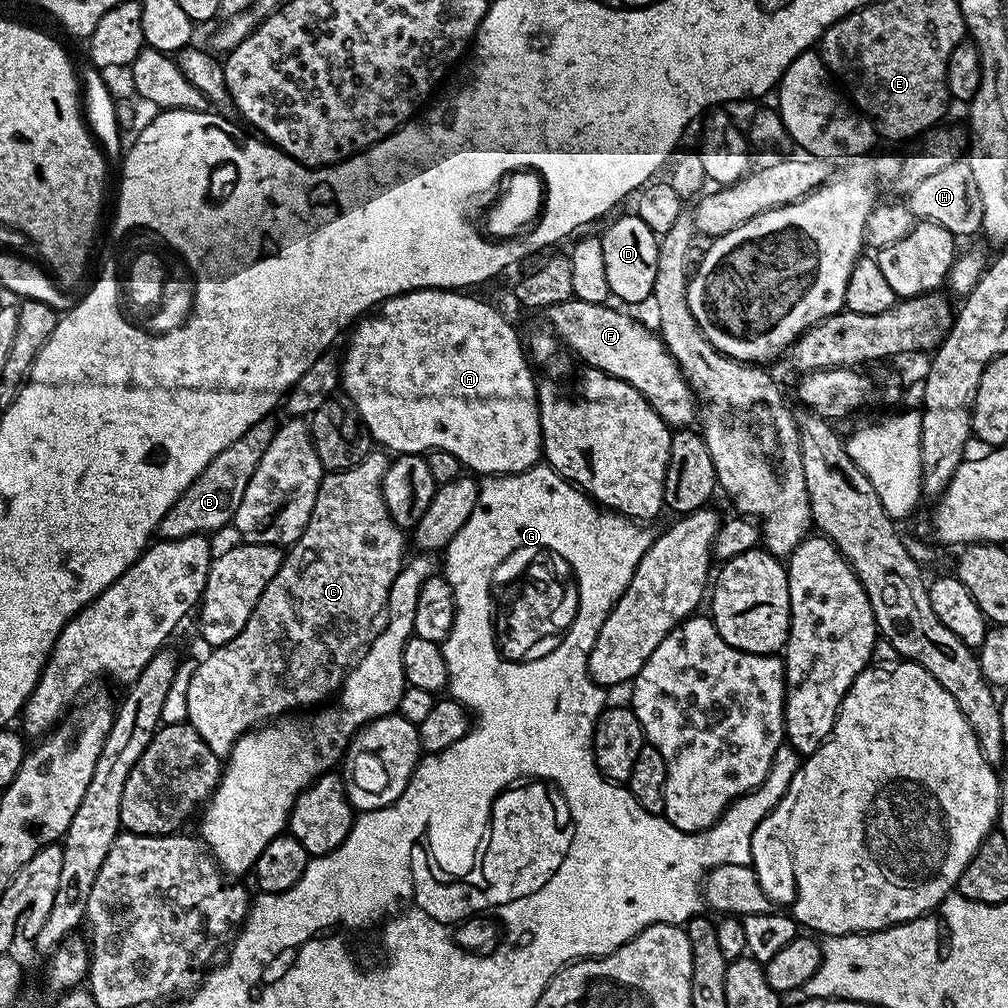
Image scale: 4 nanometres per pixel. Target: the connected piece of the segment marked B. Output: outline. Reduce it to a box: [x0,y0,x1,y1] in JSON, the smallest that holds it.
[158,418,277,540]

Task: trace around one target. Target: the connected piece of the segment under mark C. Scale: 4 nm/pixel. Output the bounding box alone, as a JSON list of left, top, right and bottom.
[186,450,406,758]

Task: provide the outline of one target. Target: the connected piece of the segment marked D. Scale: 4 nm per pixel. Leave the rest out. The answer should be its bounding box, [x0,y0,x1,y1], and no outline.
[599,214,660,305]

